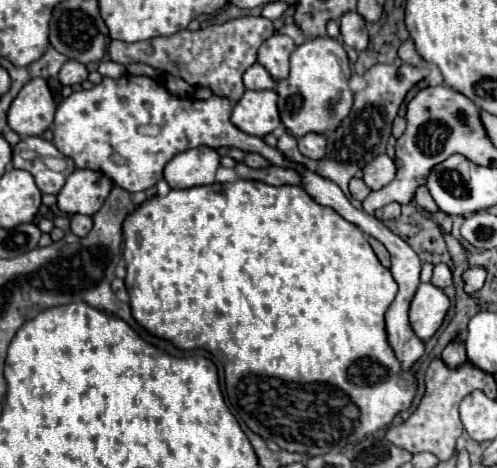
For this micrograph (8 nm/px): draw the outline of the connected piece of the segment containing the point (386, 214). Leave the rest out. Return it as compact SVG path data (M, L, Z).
M392 202L392 204L384 206L384 208L380 208L378 212L374 212L374 216L376 216L378 220L392 220L392 218L398 218L398 216L400 216L400 204L398 204L398 202Z

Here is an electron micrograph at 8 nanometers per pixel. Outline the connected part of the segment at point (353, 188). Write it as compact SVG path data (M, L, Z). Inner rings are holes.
M352 178L352 180L350 180L350 194L352 194L354 200L360 200L360 202L362 202L362 200L370 194L370 190L366 188L364 180L360 180L360 178Z

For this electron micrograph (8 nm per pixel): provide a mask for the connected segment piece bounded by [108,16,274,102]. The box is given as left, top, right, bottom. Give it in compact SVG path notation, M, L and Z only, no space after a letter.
M242 16L230 20L226 24L208 26L204 30L180 30L172 36L158 36L144 42L122 42L112 40L108 46L108 54L114 62L128 64L128 62L144 62L156 70L164 70L172 76L184 78L192 86L208 86L214 94L226 96L236 102L242 92L242 74L256 62L256 52L260 44L274 34L274 26L270 20L262 16Z

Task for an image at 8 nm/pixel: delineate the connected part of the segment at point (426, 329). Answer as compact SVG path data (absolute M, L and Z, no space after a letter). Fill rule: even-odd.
M430 282L420 284L410 304L410 326L414 334L422 342L428 342L434 336L434 332L440 328L448 308L450 300L440 288L434 288Z

